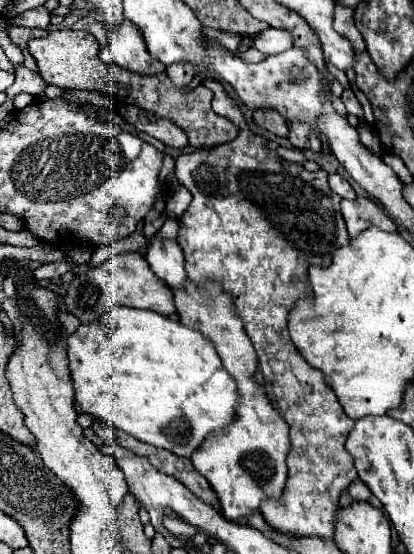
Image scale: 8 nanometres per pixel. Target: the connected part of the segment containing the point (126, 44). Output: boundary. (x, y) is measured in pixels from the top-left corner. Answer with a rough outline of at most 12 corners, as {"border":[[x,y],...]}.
{"border":[[128,20],[100,52],[100,60],[152,76],[166,70],[148,54]]}

